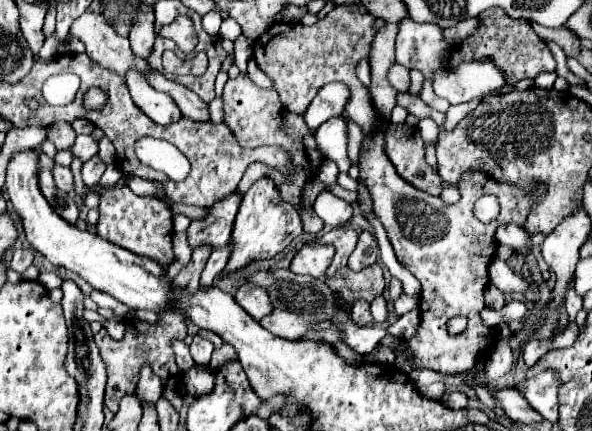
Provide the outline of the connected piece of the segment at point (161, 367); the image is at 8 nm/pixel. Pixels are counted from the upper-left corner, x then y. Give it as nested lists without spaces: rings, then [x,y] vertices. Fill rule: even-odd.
[[[168,311],[160,315],[160,321],[156,325],[144,323],[140,319],[132,319],[126,321],[126,333],[120,341],[112,341],[110,335],[106,333],[106,329],[100,329],[94,335],[94,341],[108,365],[108,383],[106,383],[106,397],[104,397],[104,405],[116,413],[118,403],[124,395],[134,393],[136,391],[136,381],[140,375],[140,369],[144,365],[148,365],[163,383],[163,396],[172,403],[172,407],[179,412],[183,406],[183,397],[178,394],[176,387],[180,381],[181,372],[176,365],[174,351],[170,349],[170,339],[183,340],[187,335],[186,323],[182,313],[176,311]]]

